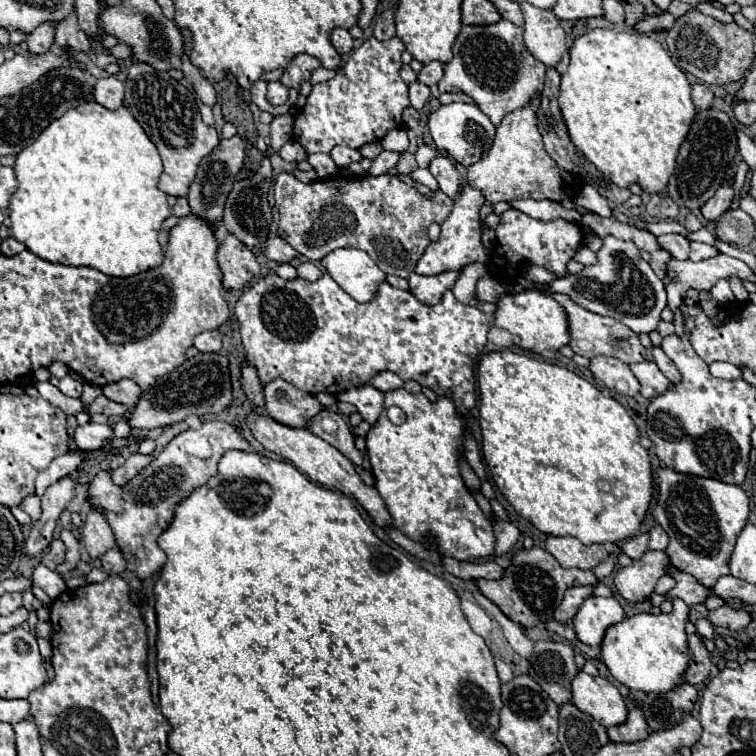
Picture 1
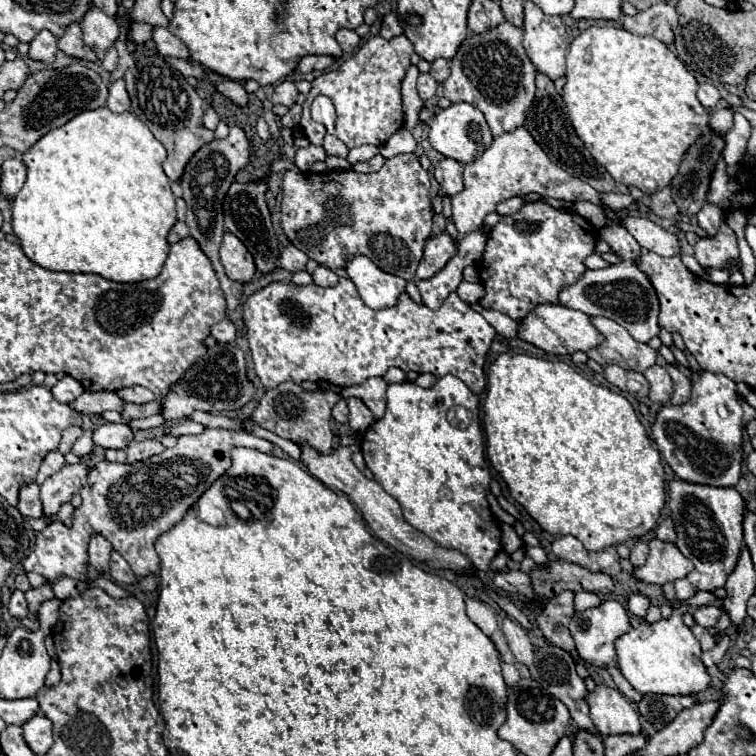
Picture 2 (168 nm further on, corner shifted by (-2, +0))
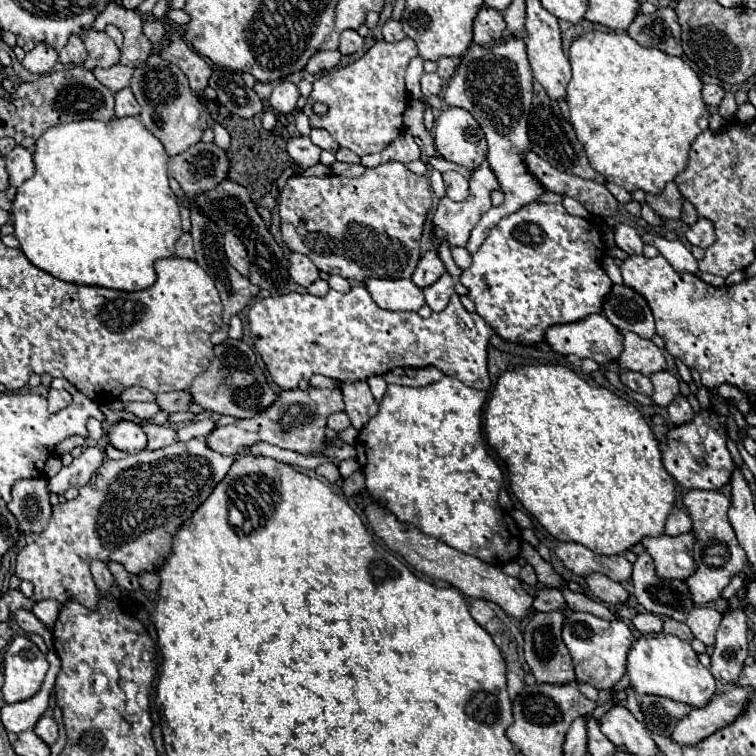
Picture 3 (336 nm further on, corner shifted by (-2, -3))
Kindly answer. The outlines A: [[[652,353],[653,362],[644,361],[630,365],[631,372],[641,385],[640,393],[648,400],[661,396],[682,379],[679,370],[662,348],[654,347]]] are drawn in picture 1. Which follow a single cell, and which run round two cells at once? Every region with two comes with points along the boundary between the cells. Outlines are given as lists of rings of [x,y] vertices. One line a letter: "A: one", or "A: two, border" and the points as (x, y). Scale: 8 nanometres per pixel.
A: two, border (654, 361), (662, 373), (671, 385)

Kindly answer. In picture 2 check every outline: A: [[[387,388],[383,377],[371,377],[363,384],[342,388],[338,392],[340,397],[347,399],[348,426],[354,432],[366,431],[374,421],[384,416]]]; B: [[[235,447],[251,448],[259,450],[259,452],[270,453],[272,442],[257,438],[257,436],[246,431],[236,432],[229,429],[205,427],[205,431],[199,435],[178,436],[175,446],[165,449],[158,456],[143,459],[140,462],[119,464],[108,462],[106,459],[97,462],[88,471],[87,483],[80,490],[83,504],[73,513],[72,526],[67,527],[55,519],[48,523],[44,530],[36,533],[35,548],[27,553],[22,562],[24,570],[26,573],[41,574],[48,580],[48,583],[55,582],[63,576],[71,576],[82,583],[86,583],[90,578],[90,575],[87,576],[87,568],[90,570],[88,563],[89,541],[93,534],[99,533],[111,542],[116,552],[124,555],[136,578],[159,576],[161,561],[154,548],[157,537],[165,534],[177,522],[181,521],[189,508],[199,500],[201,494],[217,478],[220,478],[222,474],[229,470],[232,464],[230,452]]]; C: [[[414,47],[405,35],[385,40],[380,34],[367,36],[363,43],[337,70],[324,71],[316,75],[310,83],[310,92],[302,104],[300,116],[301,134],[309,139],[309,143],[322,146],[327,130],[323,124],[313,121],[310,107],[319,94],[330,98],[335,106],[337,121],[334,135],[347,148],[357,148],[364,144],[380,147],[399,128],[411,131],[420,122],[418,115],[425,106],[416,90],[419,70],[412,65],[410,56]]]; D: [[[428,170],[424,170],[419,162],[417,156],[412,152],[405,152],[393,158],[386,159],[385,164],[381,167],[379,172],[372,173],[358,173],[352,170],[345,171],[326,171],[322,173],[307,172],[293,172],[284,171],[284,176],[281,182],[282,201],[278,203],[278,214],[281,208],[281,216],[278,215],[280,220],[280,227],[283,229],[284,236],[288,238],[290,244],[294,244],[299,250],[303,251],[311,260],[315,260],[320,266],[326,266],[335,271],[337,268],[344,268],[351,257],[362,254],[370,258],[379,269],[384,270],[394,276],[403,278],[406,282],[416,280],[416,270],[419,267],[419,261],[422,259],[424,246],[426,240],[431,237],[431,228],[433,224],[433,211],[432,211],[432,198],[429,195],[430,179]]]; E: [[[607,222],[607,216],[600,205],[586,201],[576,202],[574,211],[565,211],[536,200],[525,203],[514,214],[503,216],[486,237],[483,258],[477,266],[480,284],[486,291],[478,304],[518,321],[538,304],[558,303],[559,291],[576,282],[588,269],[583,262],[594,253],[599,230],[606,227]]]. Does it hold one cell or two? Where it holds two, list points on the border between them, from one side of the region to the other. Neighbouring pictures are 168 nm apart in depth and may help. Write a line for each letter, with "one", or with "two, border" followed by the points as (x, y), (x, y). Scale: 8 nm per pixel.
A: two, border (347, 399), (349, 397), (358, 398), (371, 412), (374, 420)
B: one
C: two, border (411, 64), (401, 81), (400, 89), (404, 126)
D: one
E: two, border (574, 212), (584, 217), (598, 230)

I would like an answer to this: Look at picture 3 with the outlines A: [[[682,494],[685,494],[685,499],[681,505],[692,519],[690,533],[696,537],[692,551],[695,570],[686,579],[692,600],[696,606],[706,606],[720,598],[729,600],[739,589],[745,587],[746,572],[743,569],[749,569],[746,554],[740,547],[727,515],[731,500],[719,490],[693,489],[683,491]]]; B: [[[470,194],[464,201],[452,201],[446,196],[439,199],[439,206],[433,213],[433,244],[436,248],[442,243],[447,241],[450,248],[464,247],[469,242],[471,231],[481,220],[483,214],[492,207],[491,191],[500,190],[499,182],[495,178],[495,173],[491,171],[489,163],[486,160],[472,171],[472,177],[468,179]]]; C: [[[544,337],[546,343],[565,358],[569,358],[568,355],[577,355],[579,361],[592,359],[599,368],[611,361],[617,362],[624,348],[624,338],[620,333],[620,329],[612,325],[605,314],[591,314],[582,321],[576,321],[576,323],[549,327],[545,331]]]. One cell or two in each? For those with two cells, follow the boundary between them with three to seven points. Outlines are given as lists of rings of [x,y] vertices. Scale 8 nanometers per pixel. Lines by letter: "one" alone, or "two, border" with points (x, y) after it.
A: two, border (744, 575), (741, 573), (737, 574), (722, 591), (722, 597)
B: one
C: one

